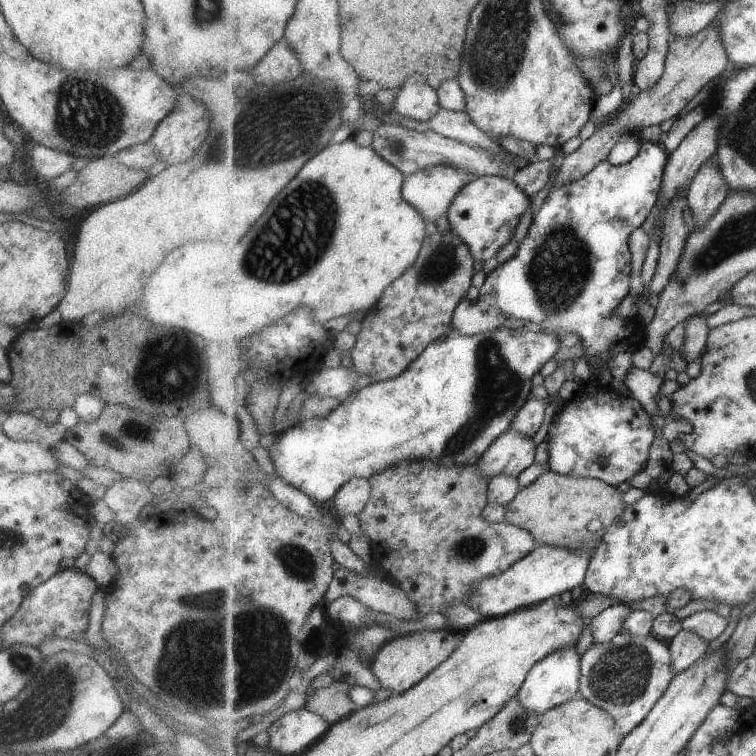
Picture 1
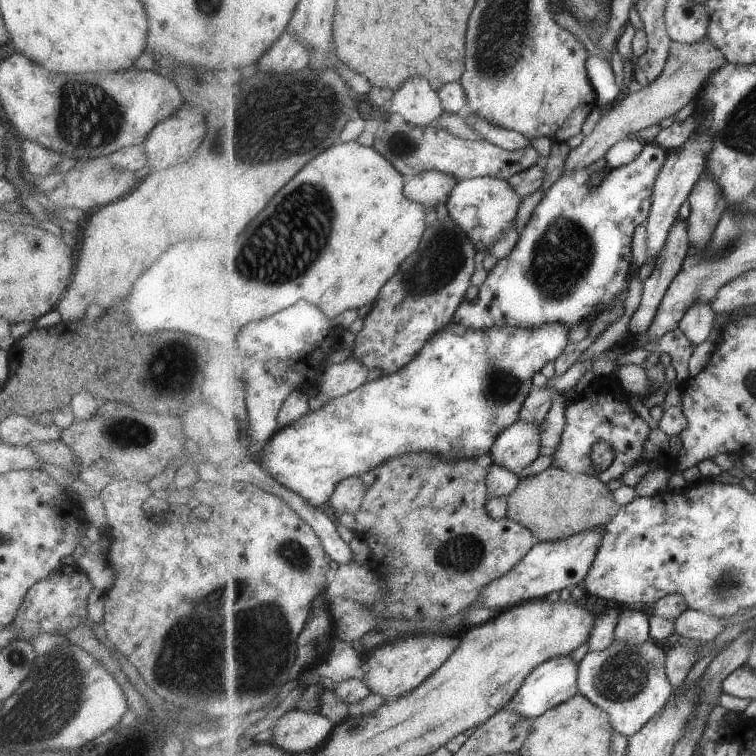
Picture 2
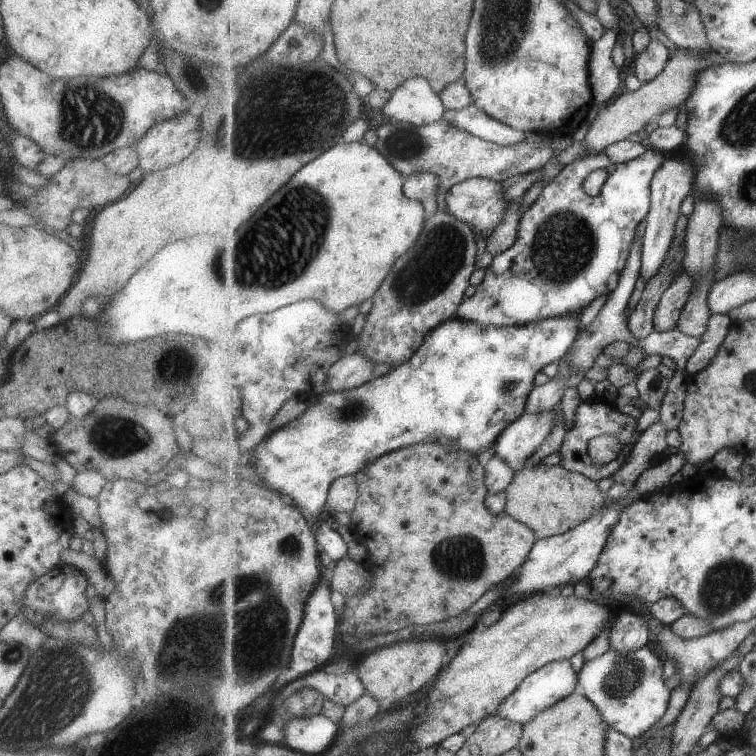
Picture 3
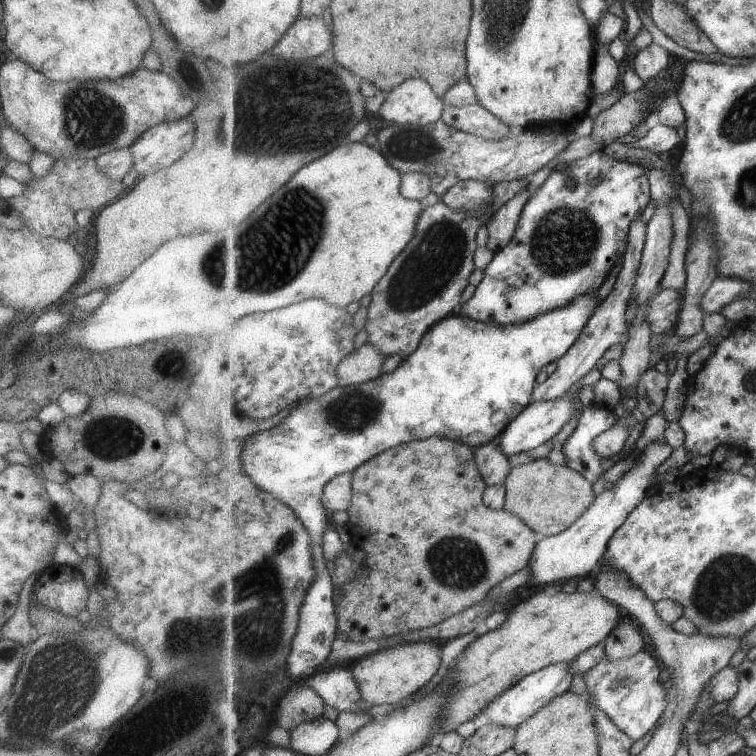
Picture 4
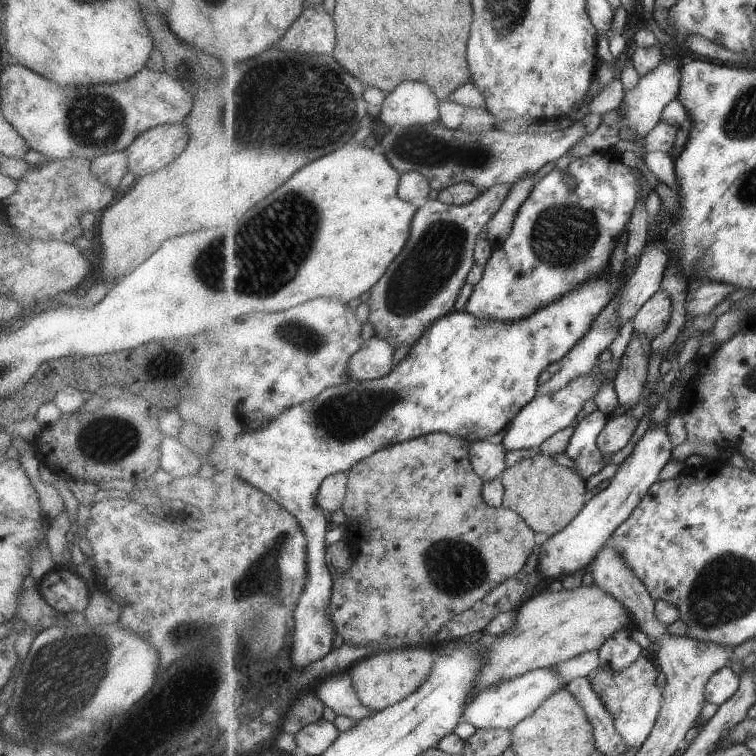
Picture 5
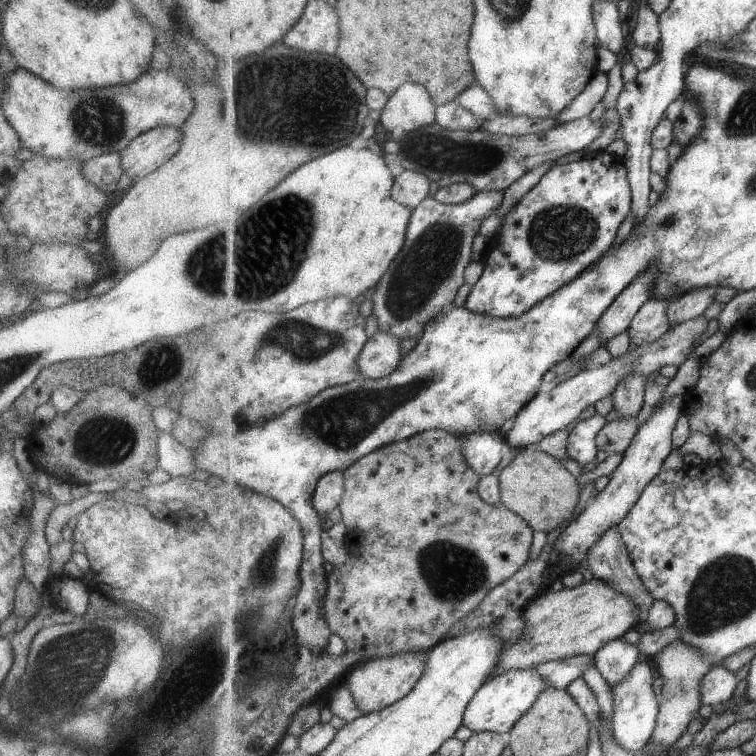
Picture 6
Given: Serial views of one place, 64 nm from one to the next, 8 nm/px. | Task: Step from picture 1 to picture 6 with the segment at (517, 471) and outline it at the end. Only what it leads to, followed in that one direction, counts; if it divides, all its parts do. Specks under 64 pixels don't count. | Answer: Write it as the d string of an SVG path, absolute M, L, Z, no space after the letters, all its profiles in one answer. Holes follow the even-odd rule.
M701 314L697 318L675 325L657 340L637 347L637 350L633 350L633 352L627 350L624 355L612 358L604 365L580 371L574 377L559 383L550 391L542 389L515 417L514 425L506 435L507 447L516 449L537 447L541 440L547 438L549 434L574 424L574 420L577 420L585 412L585 408L597 404L599 400L603 400L607 396L612 396L617 386L619 386L619 382L625 380L627 376L633 376L633 374L651 376L651 374L659 372L667 364L678 367L683 365L683 362L693 354L697 340L705 334L707 328L709 328L709 319Z

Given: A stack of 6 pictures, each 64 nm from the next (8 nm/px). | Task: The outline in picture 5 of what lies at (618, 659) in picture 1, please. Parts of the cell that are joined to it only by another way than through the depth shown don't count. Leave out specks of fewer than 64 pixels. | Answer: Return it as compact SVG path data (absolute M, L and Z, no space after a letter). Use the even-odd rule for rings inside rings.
M639 656L631 666L627 666L621 672L600 666L599 674L590 679L593 688L601 695L605 708L613 716L617 732L623 736L629 748L640 749L643 746L653 732L661 710L663 710L663 690L655 684L658 674L659 672L655 670L649 658Z

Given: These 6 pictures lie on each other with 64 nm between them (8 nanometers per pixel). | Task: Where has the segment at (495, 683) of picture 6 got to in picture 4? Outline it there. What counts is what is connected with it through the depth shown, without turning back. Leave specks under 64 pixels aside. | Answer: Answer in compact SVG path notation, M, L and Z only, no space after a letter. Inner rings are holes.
M561 662L553 665L547 665L541 670L532 672L525 676L521 682L505 690L501 696L497 696L491 704L487 704L481 714L474 721L478 724L489 722L491 724L501 724L501 726L518 727L533 718L539 710L545 708L549 702L553 702L557 696L571 691L575 682L575 674L569 672L569 663Z

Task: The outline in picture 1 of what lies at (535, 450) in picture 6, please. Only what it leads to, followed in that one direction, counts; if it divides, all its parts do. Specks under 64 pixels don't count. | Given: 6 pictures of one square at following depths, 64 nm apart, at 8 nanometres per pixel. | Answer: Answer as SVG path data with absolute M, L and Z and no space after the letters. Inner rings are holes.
M545 471L537 482L522 488L517 498L507 508L506 521L526 528L536 538L539 545L551 545L569 550L591 550L591 556L609 526L621 518L627 510L623 502L623 492L616 486L596 478L571 476Z

